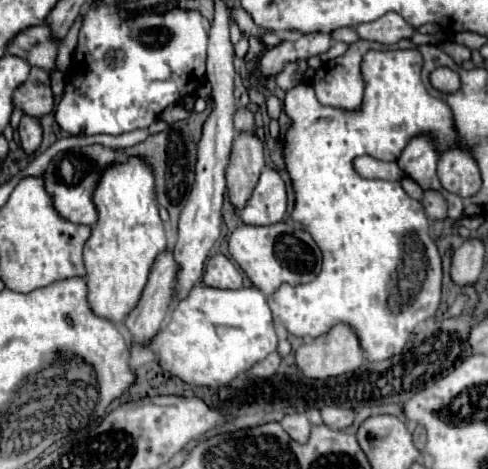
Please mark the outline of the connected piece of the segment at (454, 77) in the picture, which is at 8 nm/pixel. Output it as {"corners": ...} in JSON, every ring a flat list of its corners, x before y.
{"corners":[[437,68,435,72,431,72,431,84,441,92,457,92,461,78,451,68]]}

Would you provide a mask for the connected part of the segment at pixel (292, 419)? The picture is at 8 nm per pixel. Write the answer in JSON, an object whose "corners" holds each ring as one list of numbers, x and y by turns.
{"corners":[[287,414,283,420,281,420,285,432,293,438,293,440,299,440,301,444,305,444,309,440,309,432,311,432,311,422,305,414]]}

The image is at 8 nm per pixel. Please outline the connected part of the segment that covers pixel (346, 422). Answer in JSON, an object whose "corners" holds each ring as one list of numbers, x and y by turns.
{"corners":[[321,408,321,418,323,418,323,424,329,426,331,430,345,430,353,424,353,418,355,414,347,408]]}

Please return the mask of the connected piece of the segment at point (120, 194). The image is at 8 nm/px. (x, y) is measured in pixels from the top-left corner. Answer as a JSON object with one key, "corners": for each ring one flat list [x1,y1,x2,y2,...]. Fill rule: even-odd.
{"corners":[[137,156,127,158,127,162,109,164,103,170,103,174,93,190,93,204,97,210,97,222,93,226,91,238,87,240,85,252,83,252,83,260,85,260,85,268,87,268,85,280,87,280,87,288,89,288,89,304,97,316,103,316,111,322,119,322,127,316,127,312,131,312,131,308,135,308,135,300,139,300,139,292,143,292,143,284,147,282,147,272,151,270,151,260,155,260,155,256,159,252,163,252,163,248,167,246,163,220,161,220,159,208,157,208,153,168]]}

